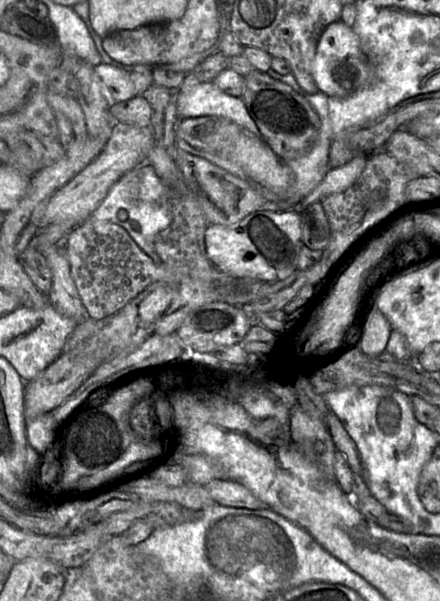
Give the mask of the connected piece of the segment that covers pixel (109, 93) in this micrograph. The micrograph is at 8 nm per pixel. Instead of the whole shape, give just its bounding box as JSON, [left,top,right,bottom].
[94,63,139,106]

